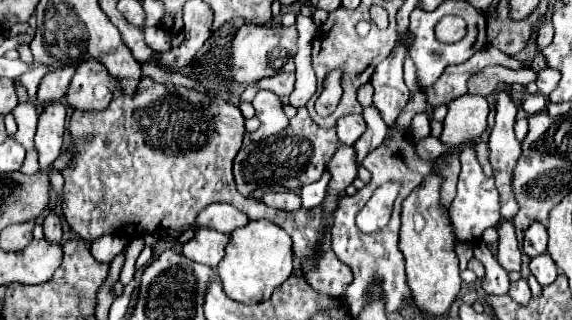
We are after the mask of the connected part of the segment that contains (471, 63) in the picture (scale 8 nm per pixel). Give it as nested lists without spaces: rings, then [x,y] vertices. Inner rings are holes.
[[[487,46],[487,48],[479,50],[479,54],[465,60],[463,64],[447,66],[445,72],[439,76],[439,80],[431,88],[425,90],[427,102],[431,106],[439,106],[439,104],[447,104],[447,102],[467,94],[469,76],[483,70],[485,66],[491,66],[491,64],[501,64],[501,66],[507,66],[507,68],[513,68],[513,70],[523,68],[523,64],[519,60],[515,60],[513,56],[501,52],[493,46]]]

